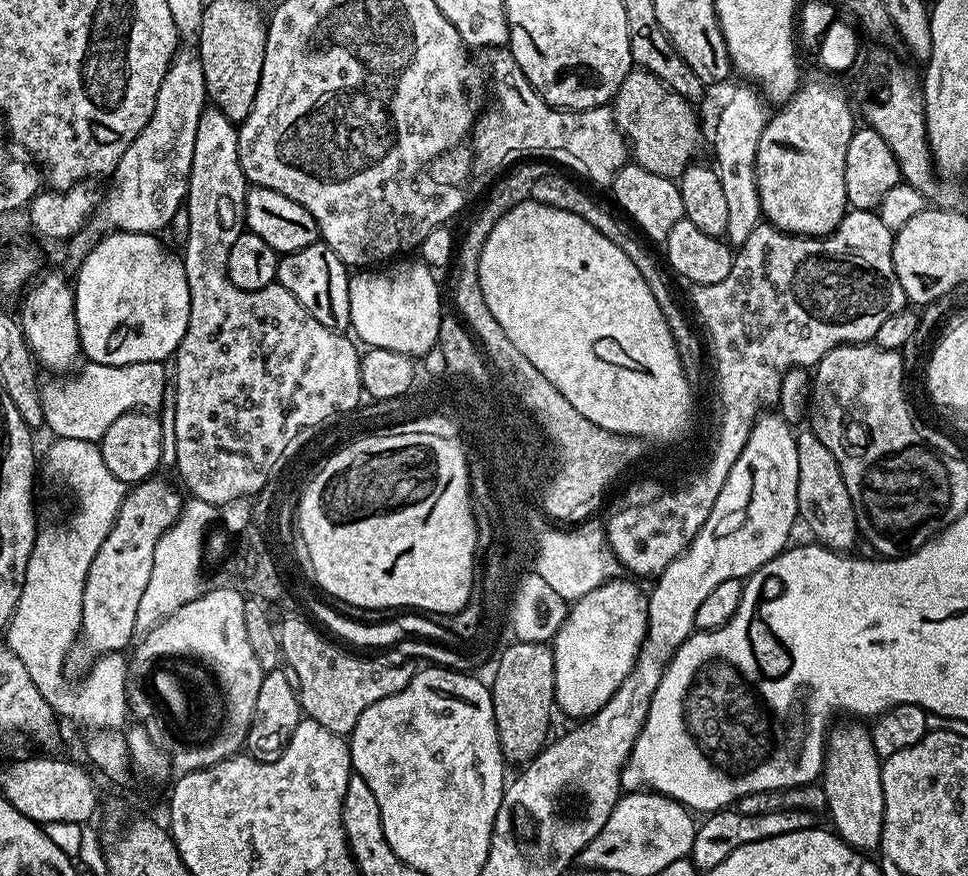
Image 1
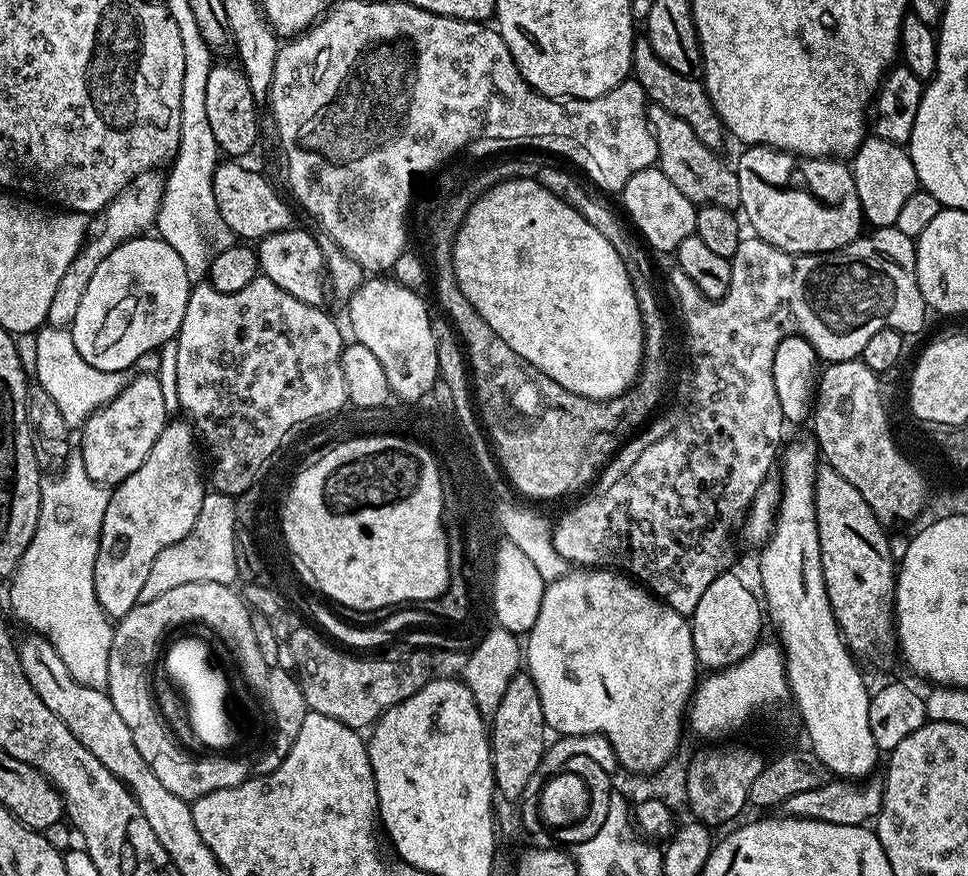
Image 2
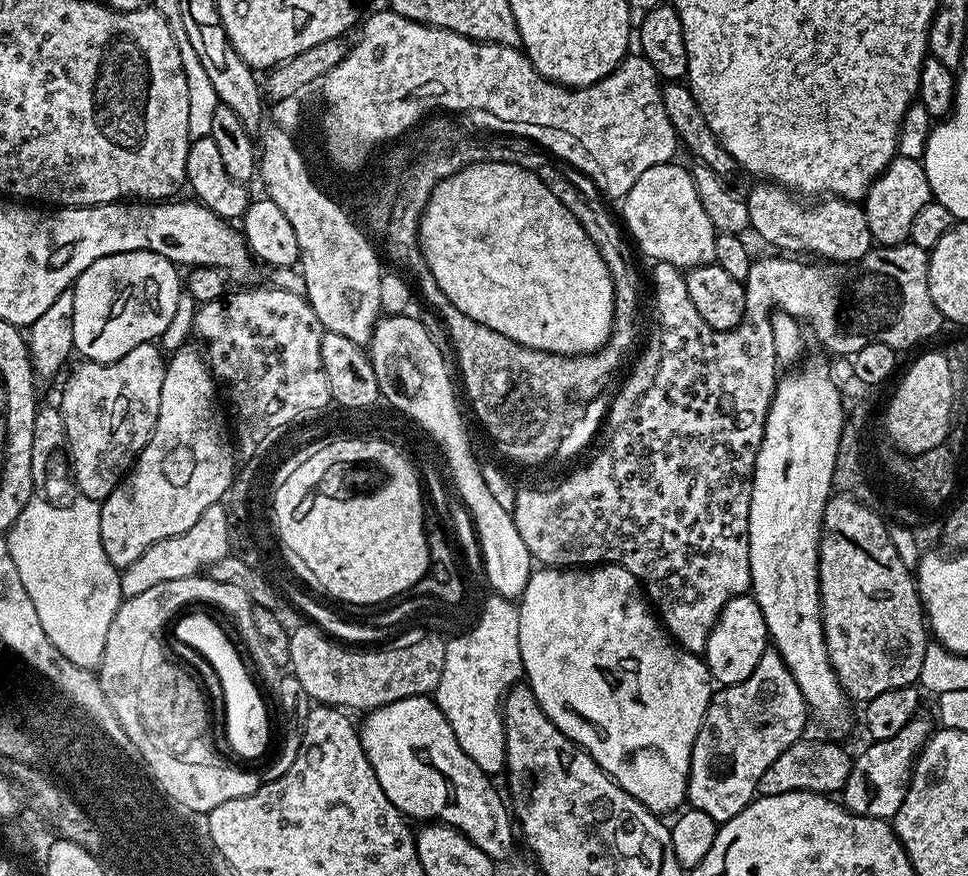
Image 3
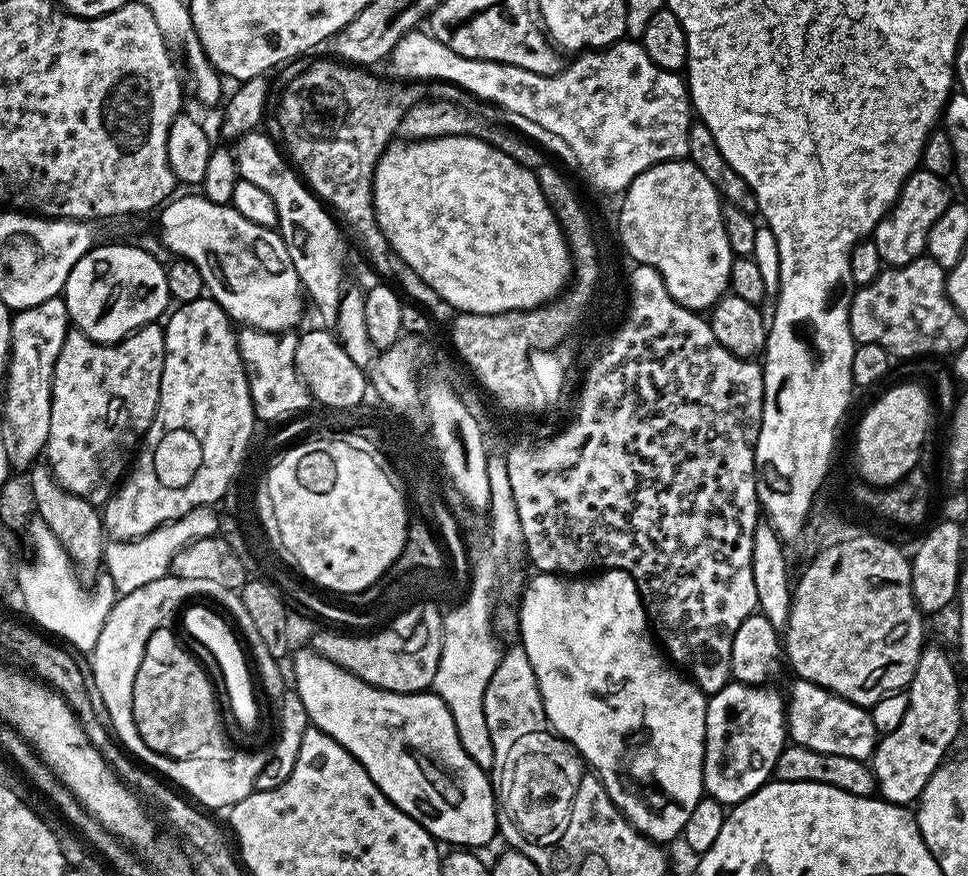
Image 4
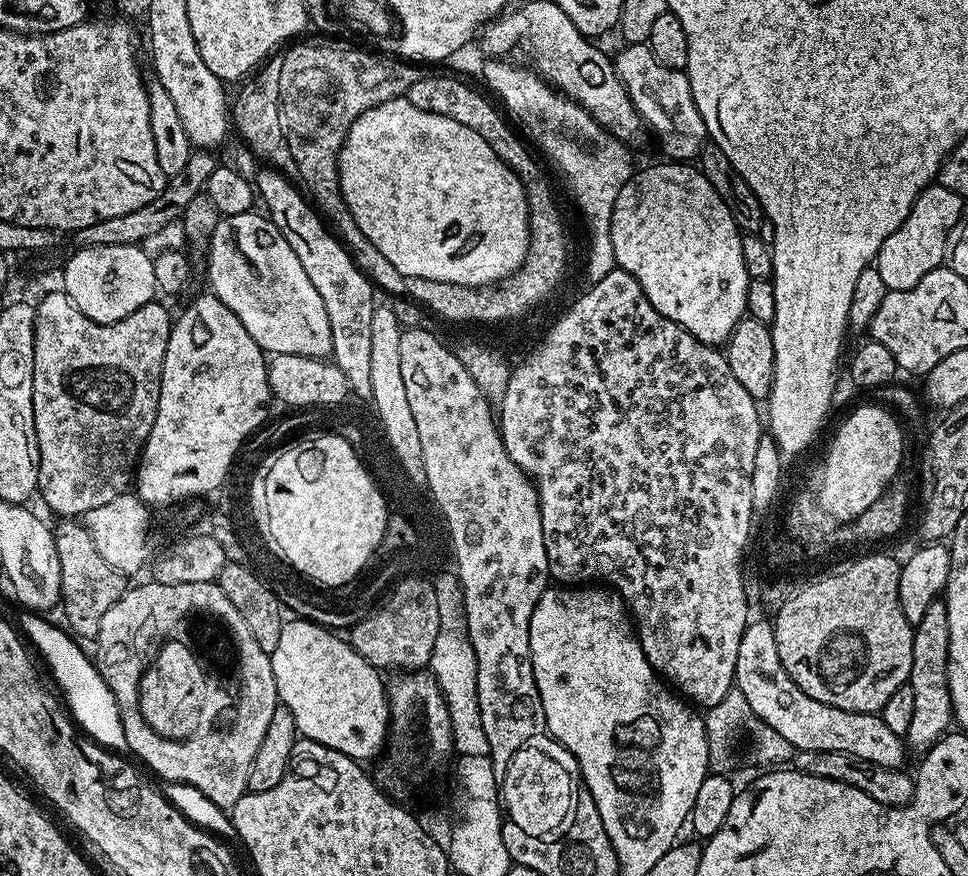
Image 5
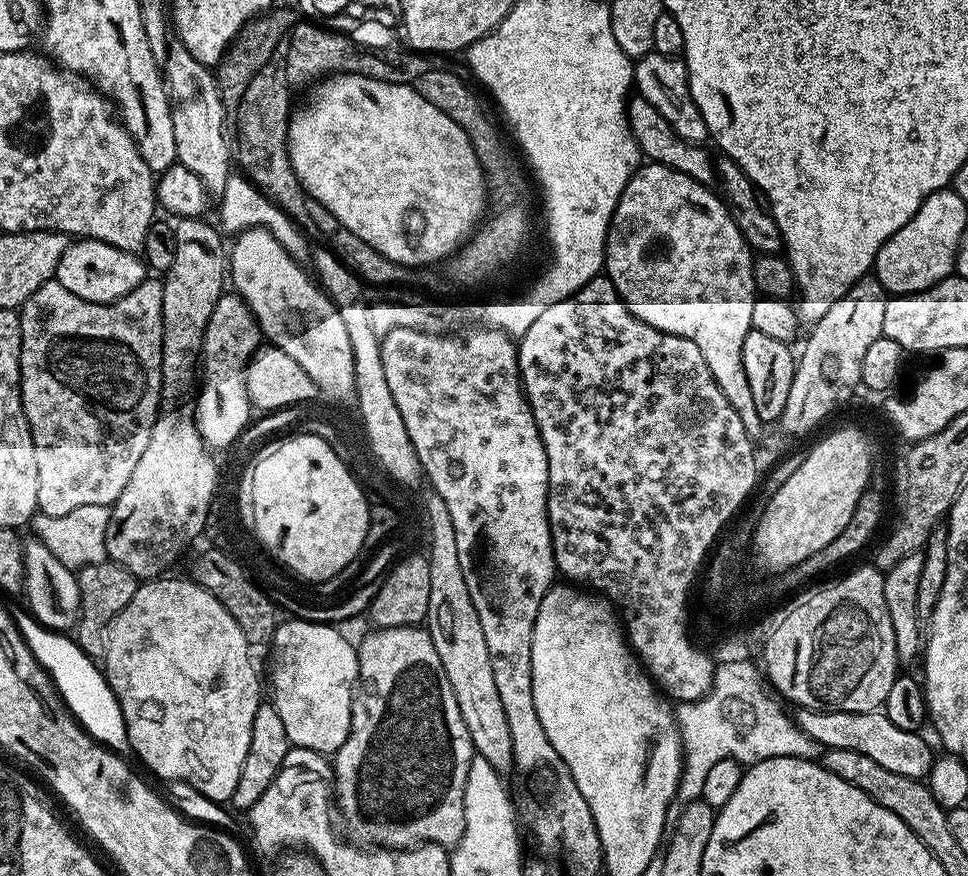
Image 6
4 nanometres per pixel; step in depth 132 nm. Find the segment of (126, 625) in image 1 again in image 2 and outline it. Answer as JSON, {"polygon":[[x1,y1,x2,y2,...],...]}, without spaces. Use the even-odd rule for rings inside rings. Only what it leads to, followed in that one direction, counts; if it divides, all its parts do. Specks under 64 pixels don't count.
{"polygon":[[184,418,173,419,158,434,158,442,146,454,146,462,130,474,121,484,111,489,111,496,106,507,105,518,102,519,100,545,98,554,94,558,94,594,102,606,102,610,113,621,121,620,134,605,140,603,142,586,146,583,146,574,150,574,150,566,154,558,166,546,174,546,194,526,198,514,202,510,202,502,206,495,206,476,200,473,202,456,196,453,198,437,189,421]]}

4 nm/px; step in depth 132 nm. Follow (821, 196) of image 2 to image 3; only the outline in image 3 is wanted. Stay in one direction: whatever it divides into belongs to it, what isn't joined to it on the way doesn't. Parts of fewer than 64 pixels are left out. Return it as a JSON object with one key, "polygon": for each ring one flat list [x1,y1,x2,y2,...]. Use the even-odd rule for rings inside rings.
{"polygon":[[756,182,746,192,746,199,750,210,751,231,756,231,766,243,773,244,776,247,773,249,783,250,788,254,813,252,816,255,813,257,823,258,828,262,851,264,863,258,874,246,864,209,851,200,824,198,819,202,804,203,787,188,771,182]]}

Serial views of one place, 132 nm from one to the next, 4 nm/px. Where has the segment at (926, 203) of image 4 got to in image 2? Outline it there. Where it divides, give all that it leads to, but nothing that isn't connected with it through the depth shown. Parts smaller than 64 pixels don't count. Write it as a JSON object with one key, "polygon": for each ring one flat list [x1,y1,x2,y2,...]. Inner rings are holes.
{"polygon":[[875,134,869,135,851,157,850,167,865,221,869,225,872,223,873,229,893,227,902,206,906,203,906,198,917,192,920,182,907,147,886,142]]}

